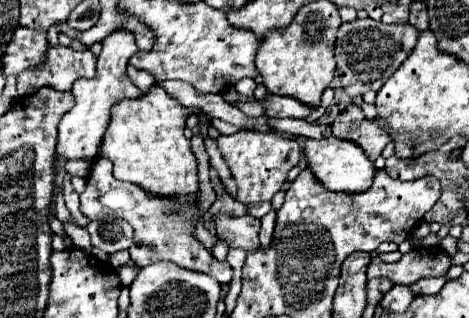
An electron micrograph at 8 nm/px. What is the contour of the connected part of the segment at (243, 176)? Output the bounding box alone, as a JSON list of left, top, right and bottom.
[216,130,302,204]

